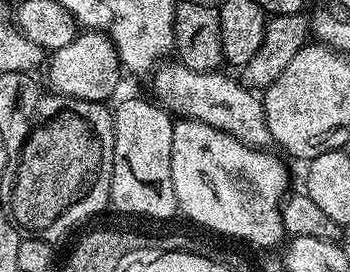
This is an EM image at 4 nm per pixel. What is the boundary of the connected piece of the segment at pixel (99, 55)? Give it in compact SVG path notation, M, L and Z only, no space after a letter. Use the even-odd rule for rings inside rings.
M85 30L78 33L71 44L52 51L49 62L48 89L54 94L62 94L75 100L108 103L109 97L117 90L117 81L123 75L123 67L115 44L100 30Z

